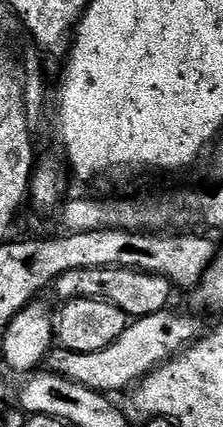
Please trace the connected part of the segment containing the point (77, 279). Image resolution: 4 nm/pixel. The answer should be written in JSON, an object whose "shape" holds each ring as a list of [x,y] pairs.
{"shape":[[[118,266],[103,268],[83,268],[75,272],[63,272],[55,283],[55,291],[61,300],[71,298],[99,298],[102,302],[110,302],[117,306],[130,319],[146,318],[158,314],[170,305],[169,297],[175,293],[173,283],[158,274],[148,274],[138,270],[124,270]]]}

